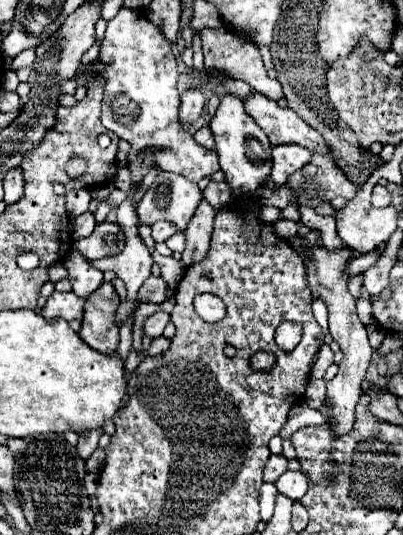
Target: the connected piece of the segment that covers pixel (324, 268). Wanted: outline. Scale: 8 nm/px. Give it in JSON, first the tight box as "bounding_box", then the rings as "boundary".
{"bounding_box":[292,234,374,436],"boundary":[[[308,234],[308,236],[296,236],[296,238],[292,238],[292,244],[294,244],[294,248],[298,250],[300,256],[302,256],[302,250],[300,250],[302,240],[304,240],[306,246],[312,244],[312,250],[314,250],[312,260],[308,262],[308,268],[306,268],[308,284],[312,288],[312,296],[324,298],[324,302],[328,306],[330,334],[340,344],[340,348],[344,352],[344,358],[340,362],[338,374],[326,384],[326,400],[328,400],[328,404],[324,404],[320,408],[320,414],[326,418],[326,424],[328,424],[328,428],[330,428],[330,432],[334,436],[344,436],[344,434],[348,434],[352,430],[352,424],[354,424],[354,408],[356,408],[356,404],[358,404],[358,400],[362,396],[360,382],[366,376],[366,370],[368,370],[368,366],[372,362],[374,350],[372,350],[372,346],[368,342],[364,324],[358,320],[354,296],[346,288],[344,268],[346,268],[346,262],[352,258],[352,252],[350,250],[334,250],[334,252],[330,252],[326,248],[318,248],[314,234]]]}

